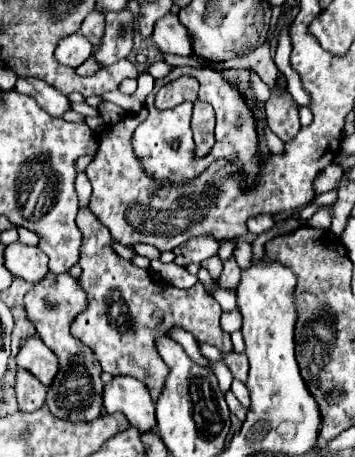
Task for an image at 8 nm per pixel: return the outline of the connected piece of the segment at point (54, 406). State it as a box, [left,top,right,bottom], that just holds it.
[25,272,101,420]

